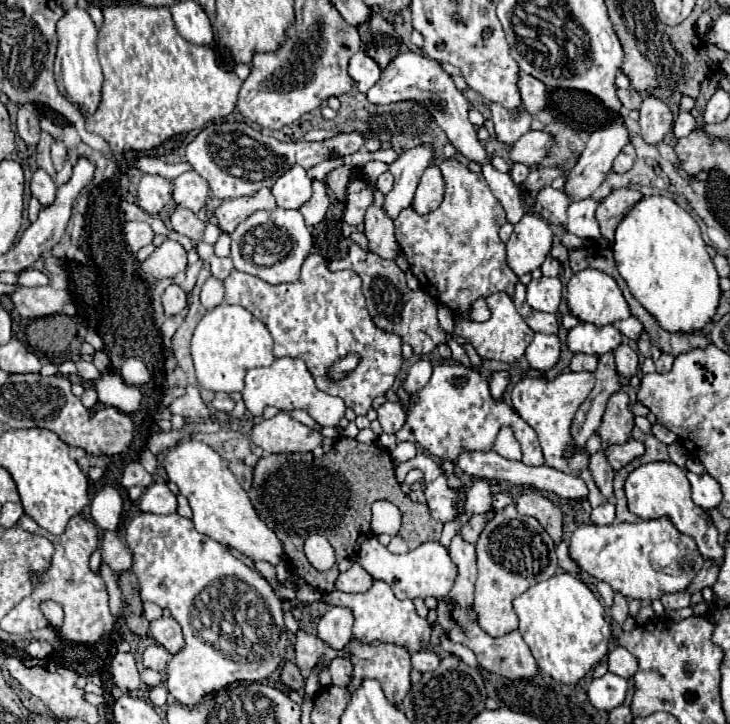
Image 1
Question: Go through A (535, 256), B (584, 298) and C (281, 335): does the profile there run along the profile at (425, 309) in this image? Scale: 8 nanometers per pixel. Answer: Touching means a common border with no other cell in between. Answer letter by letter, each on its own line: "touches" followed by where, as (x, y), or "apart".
A: apart
B: apart
C: touches (365, 300)

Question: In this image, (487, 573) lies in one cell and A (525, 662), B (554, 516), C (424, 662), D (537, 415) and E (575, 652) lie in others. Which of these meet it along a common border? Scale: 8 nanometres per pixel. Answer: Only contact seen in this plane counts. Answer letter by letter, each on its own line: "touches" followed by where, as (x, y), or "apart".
A: touches (486, 631)
B: touches (538, 521)
C: apart
D: apart
E: touches (525, 591)

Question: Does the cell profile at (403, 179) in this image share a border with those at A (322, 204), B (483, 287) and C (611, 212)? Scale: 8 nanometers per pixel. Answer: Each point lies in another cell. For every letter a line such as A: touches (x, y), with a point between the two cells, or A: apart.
A: apart
B: touches (402, 209)
C: apart

